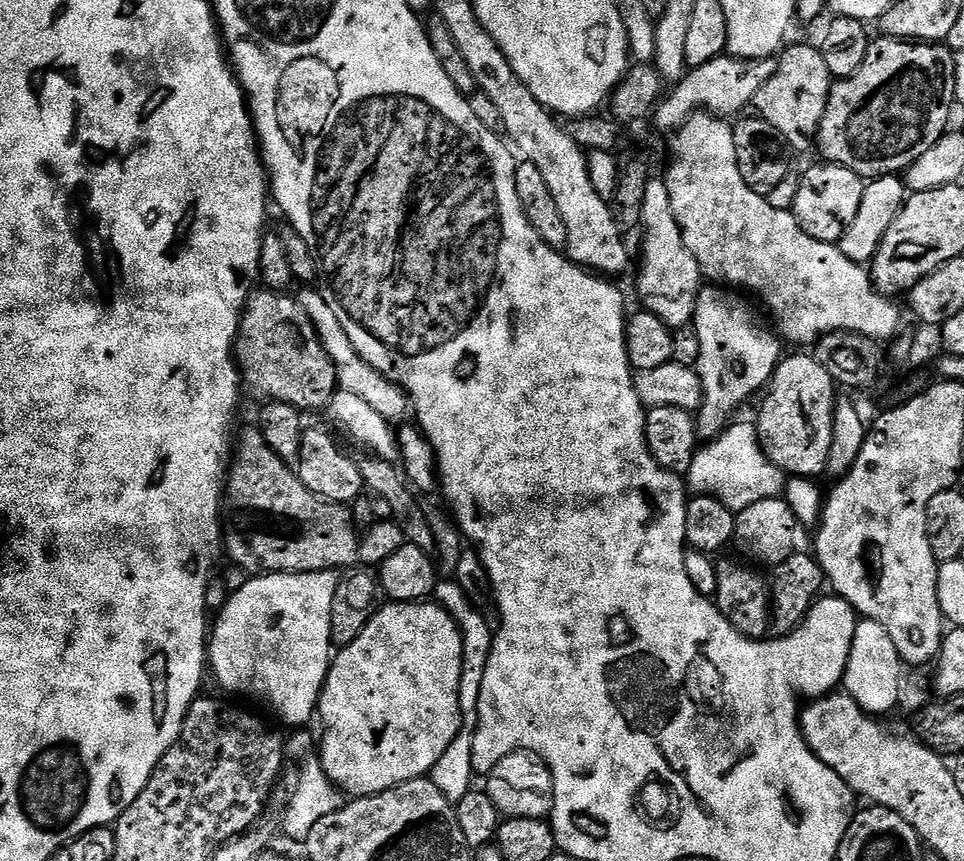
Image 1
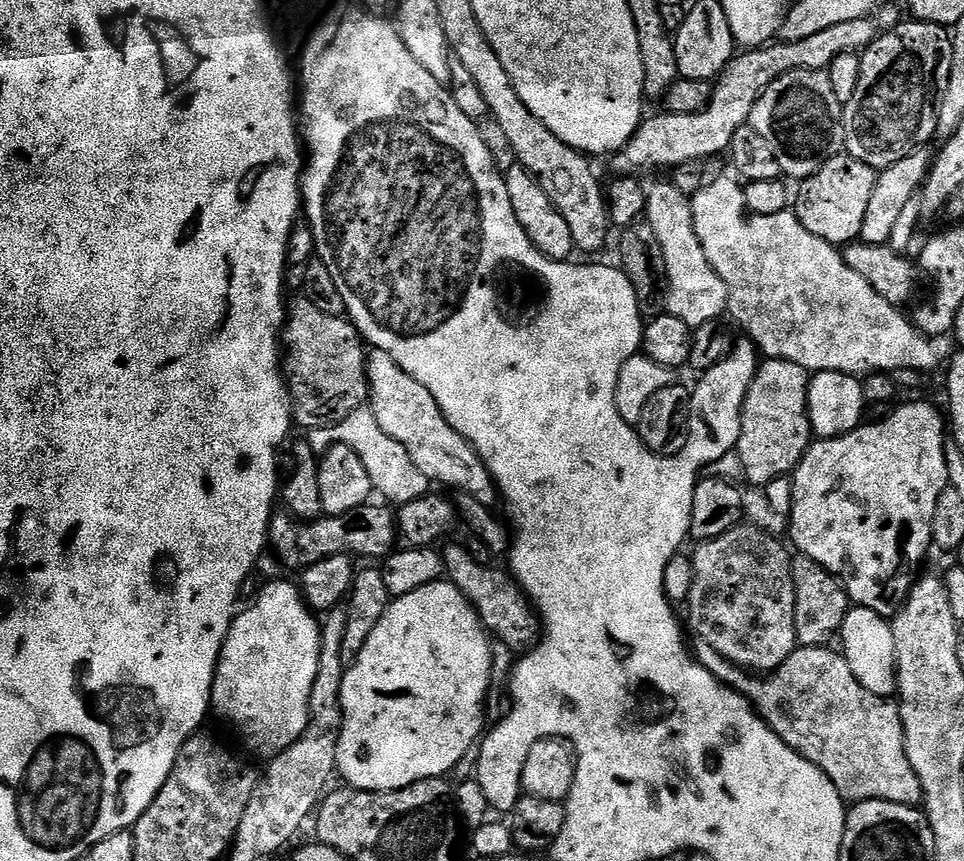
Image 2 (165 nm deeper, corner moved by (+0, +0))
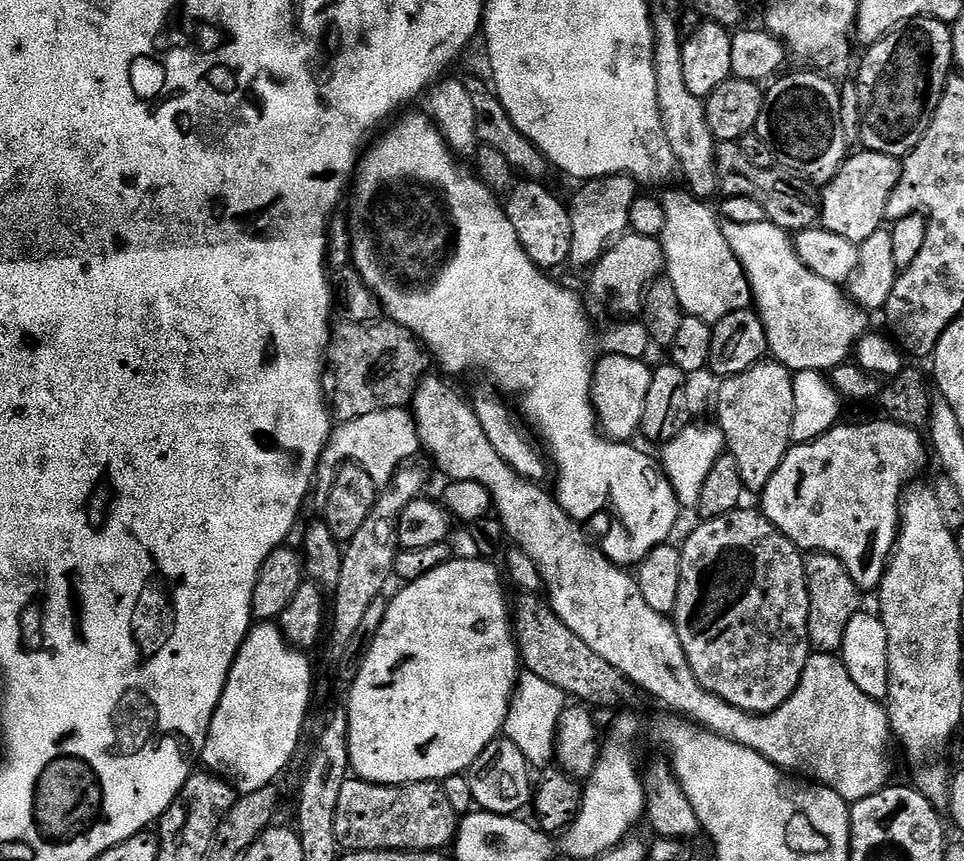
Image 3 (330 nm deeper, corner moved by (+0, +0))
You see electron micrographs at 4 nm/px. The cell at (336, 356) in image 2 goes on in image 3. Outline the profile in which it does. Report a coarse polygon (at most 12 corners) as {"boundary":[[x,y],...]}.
{"boundary":[[381,318],[331,333],[337,421],[408,408],[423,344]]}

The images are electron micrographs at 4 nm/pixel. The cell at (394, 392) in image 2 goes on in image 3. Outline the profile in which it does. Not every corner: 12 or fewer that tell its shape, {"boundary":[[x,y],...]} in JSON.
{"boundary":[[425,375],[449,481],[490,490],[554,614],[673,713],[843,800],[889,787],[888,709],[809,655],[764,716],[694,678],[675,623]]}

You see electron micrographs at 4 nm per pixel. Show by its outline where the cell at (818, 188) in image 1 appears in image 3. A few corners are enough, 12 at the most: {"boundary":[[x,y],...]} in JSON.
{"boundary":[[867,150],[818,196],[819,227],[863,246],[889,215],[902,164]]}

